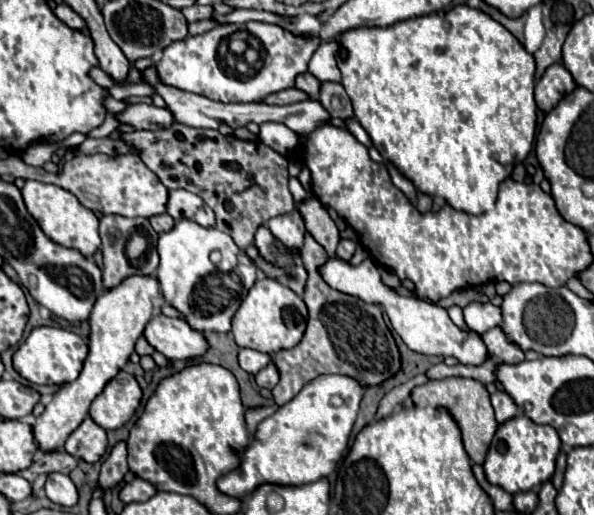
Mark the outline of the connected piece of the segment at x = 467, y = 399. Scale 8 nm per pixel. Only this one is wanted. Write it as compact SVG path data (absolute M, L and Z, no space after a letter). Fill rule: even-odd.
M446 377L440 381L428 381L426 385L420 385L412 391L410 395L414 405L444 405L448 407L448 411L452 413L452 417L458 421L460 429L462 429L462 441L464 441L464 449L470 455L470 459L476 465L482 465L490 447L490 441L498 429L492 405L490 405L490 393L486 391L486 387L476 381L476 379L466 379L466 377Z

